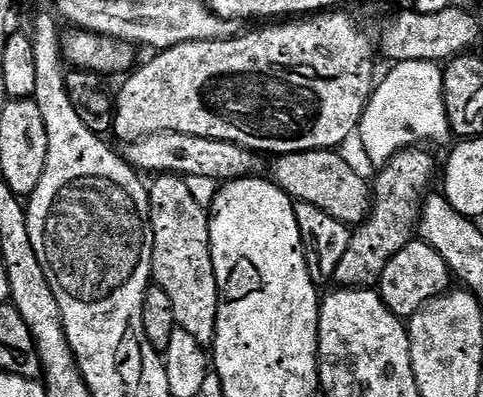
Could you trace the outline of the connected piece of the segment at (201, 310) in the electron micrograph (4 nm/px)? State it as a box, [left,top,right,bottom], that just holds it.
[149,175,219,346]

